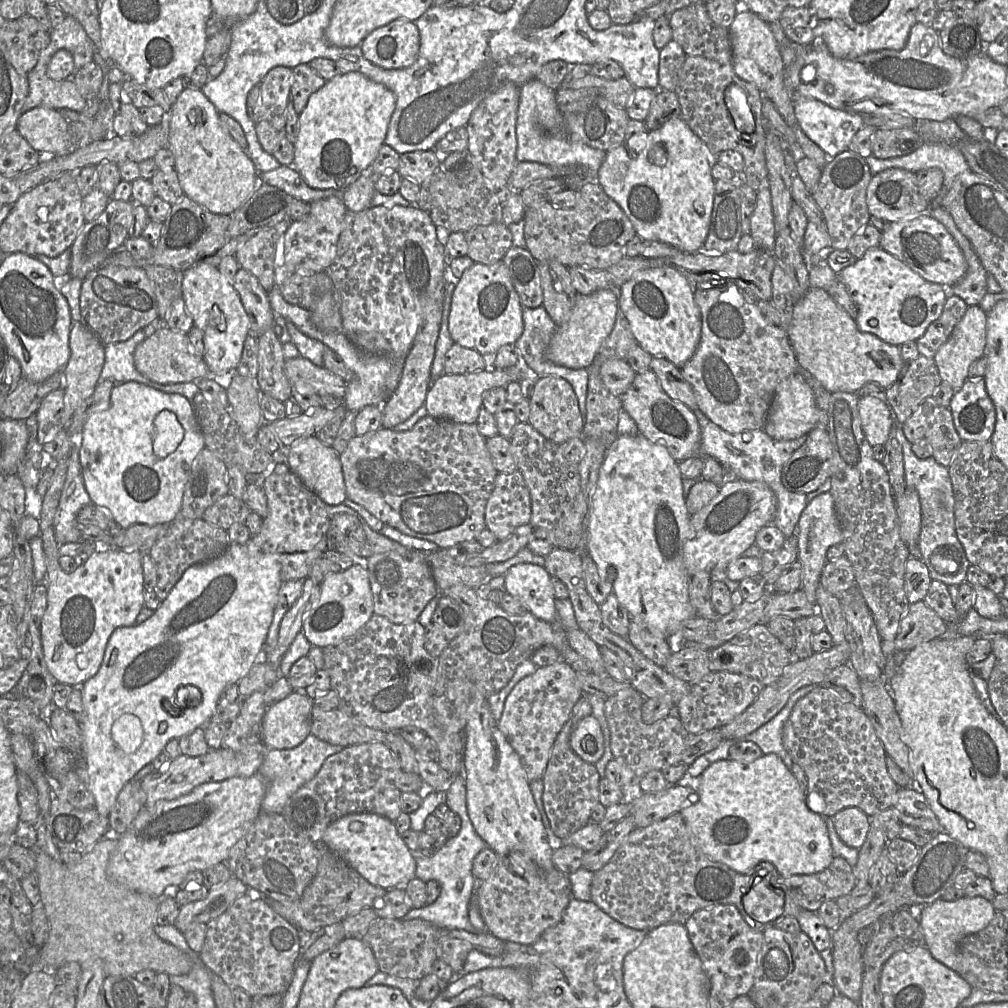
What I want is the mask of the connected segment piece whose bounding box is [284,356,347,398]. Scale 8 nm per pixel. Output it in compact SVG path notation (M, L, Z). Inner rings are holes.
M301 356L287 359L284 370L294 388L312 387L318 395L329 394L336 398L345 396L347 383L344 380Z

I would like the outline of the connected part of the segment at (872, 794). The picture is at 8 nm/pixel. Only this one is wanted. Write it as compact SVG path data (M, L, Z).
M818 686L797 701L784 725L783 745L791 755L793 762L799 764L807 776L806 803L812 792L823 797L824 811L819 814L824 817L833 817L846 807L858 807L867 815L872 816L893 807L896 803L899 786L888 773L887 754L876 735L871 720L862 708L844 701L833 689Z

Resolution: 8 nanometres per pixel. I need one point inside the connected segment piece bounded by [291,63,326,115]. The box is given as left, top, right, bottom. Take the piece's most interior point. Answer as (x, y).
(305, 80)

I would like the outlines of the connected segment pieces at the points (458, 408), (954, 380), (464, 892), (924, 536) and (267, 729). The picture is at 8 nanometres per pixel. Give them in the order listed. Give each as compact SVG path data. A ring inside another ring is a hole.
M518 360L516 365L506 369L495 369L490 366L483 370L467 374L443 373L434 379L430 385L425 397L425 406L428 415L433 418L456 423L474 424L482 407L485 392L495 387L506 387L511 381L519 382L531 388L538 378L536 373L524 360Z
M968 306L961 320L955 325L947 341L938 349L933 359L941 381L959 390L968 379L970 365L984 356L986 345L987 313L979 306Z
M462 772L453 776L447 785L446 804L452 812L461 819L461 828L456 836L449 838L445 845L433 856L426 857L421 851L413 851L416 861L416 877L428 883L436 880L441 886L441 893L432 904L421 908L412 908L403 919L422 919L440 928L461 929L468 932L476 932L469 919L470 903L475 897L477 879L472 874L473 860L485 847L485 841L476 832L469 817L466 801L466 785Z
M897 427L896 437L902 447L906 487L914 488L920 501L921 530L917 558L926 565L932 580L959 586L966 581L970 563L956 534L954 493L948 467L939 464L932 456L918 458L912 451L912 443L906 439L900 427Z
M293 691L285 699L268 706L262 721L262 741L267 748L291 749L300 745L311 733L313 699L304 691Z

